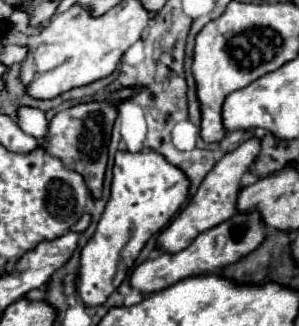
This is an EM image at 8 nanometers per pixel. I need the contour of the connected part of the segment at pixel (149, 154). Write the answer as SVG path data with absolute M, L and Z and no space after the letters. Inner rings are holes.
M155 150L117 152L109 202L99 220L95 236L81 250L79 278L81 278L81 300L85 306L105 304L105 300L111 296L115 286L119 286L121 280L127 276L127 272L133 268L147 240L157 232L161 232L161 228L179 212L181 204L189 196L189 186L191 182L187 174L181 168L167 162L167 158ZM135 206L143 206L143 210L133 224L133 216L129 216L129 210L133 210Z

